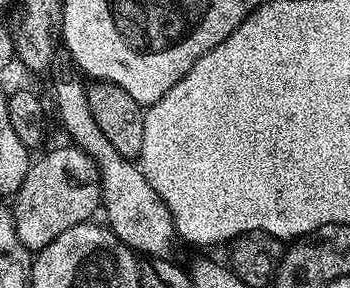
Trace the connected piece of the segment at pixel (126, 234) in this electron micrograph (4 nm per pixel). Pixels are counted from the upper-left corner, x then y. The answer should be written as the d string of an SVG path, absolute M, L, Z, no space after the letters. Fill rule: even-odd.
M59 49L54 56L50 76L54 84L54 100L58 116L65 132L71 138L69 141L75 147L81 148L98 164L101 172L102 208L104 213L106 212L104 218L108 227L136 254L152 257L170 256L173 253L173 240L176 240L177 235L171 211L144 178L141 167L117 153L112 147L112 142L101 133L100 126L97 125L88 105L87 85L80 82L81 77L72 67L66 49Z

